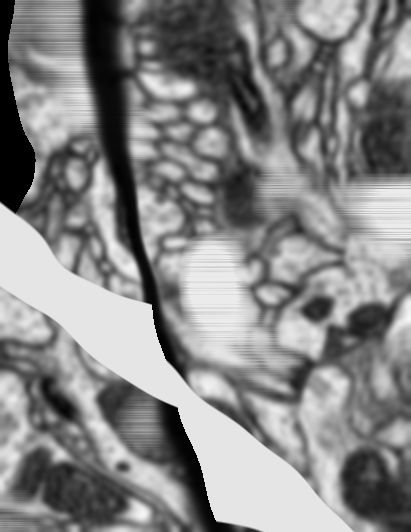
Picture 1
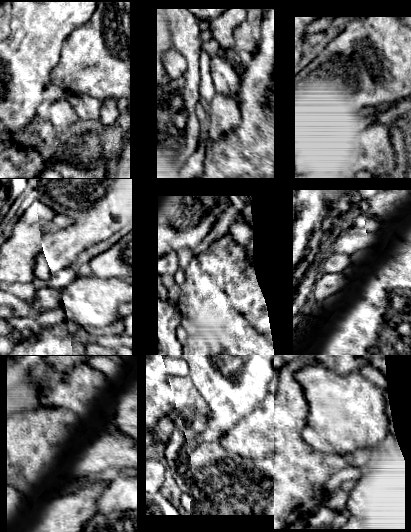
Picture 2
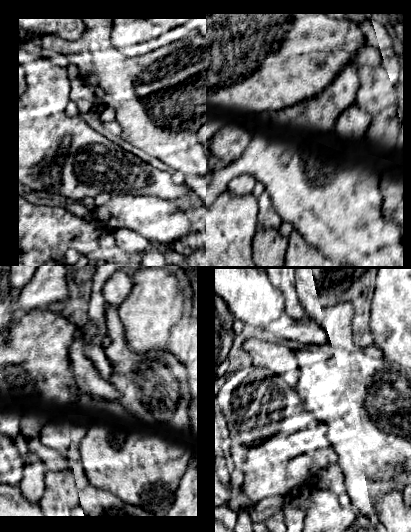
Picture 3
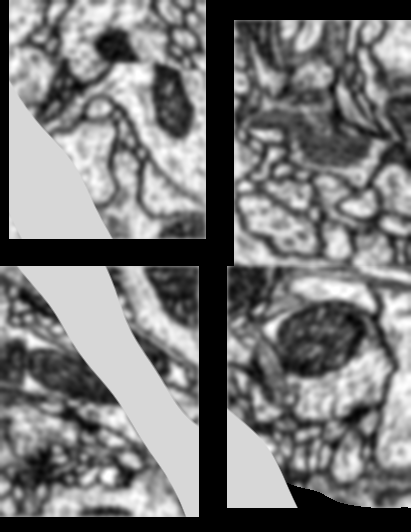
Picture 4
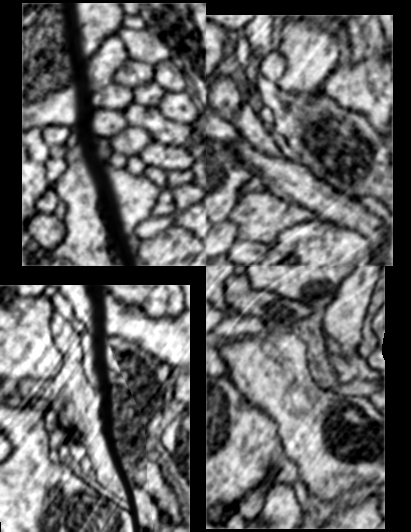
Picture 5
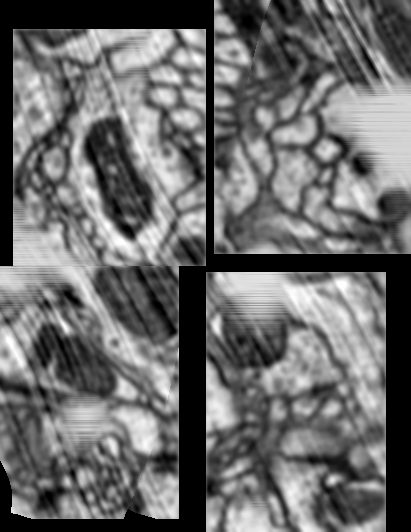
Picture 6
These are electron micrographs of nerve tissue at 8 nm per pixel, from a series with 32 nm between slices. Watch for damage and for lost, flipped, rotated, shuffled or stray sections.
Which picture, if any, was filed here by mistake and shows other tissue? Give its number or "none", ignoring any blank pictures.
none

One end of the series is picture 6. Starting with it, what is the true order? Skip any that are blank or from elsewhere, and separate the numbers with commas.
6, 2, 1, 5, 4, 3

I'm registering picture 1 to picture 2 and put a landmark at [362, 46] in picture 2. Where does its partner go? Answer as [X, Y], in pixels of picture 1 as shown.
[43, 457]

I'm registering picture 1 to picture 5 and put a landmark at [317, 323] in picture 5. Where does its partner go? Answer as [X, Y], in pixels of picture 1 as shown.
[370, 353]

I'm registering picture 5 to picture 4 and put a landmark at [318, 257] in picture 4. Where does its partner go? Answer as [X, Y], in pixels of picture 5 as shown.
[180, 311]

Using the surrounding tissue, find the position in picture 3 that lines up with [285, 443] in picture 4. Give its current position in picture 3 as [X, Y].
[240, 525]

